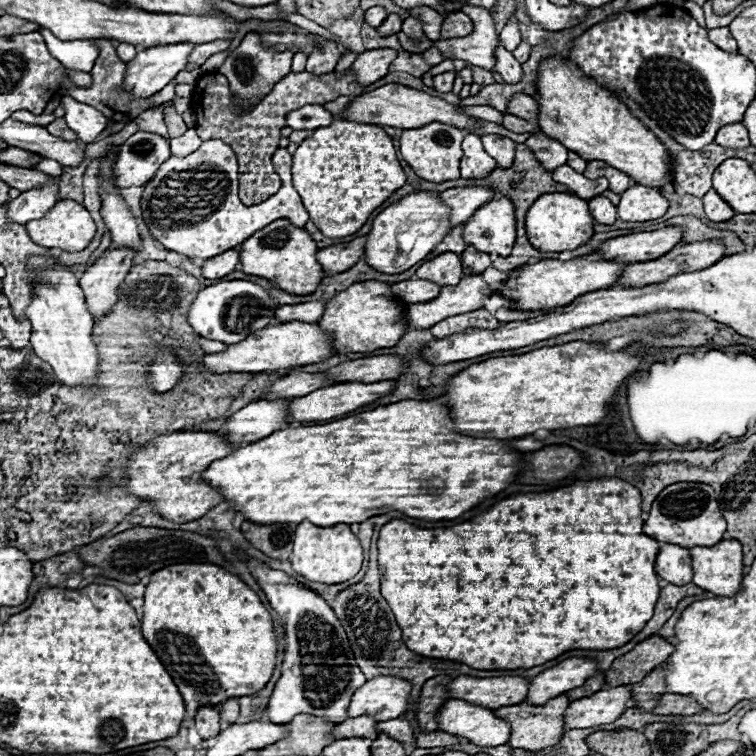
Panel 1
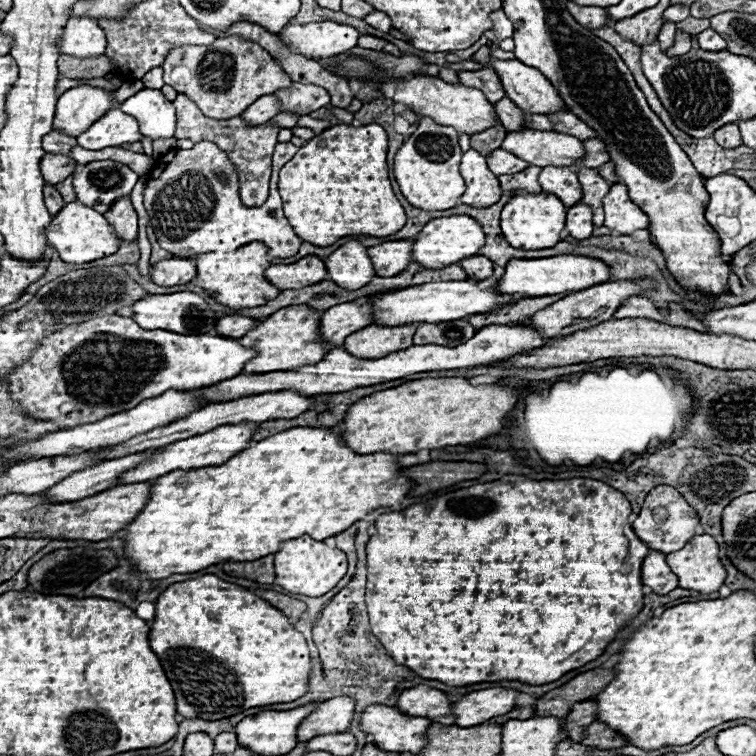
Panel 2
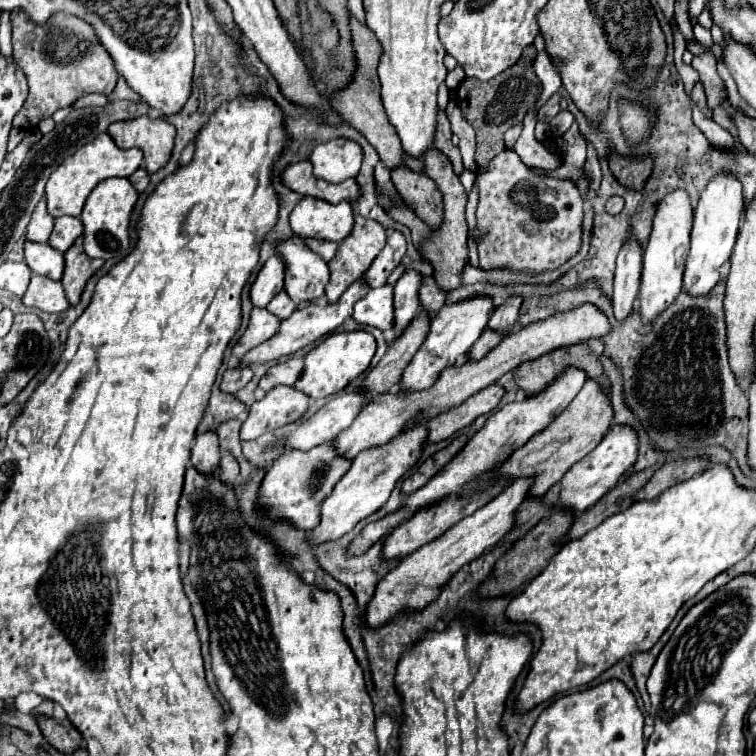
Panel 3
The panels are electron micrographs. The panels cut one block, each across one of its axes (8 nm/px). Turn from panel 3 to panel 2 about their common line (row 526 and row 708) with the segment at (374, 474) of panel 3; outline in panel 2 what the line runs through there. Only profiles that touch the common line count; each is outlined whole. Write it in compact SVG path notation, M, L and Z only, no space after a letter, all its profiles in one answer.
M342 696L320 702L318 708L300 722L296 738L298 742L308 742L314 736L322 736L328 732L346 732L352 722L352 714L354 714L352 698Z

